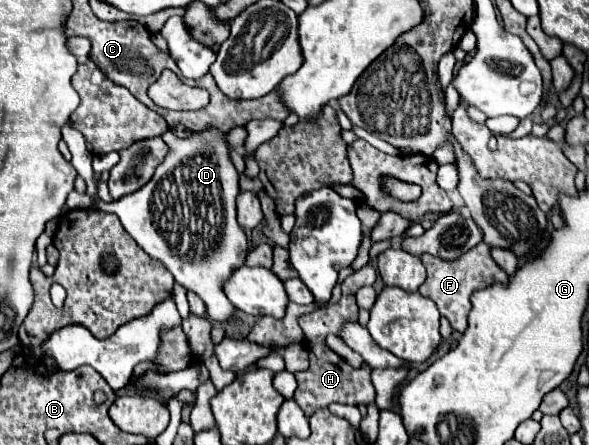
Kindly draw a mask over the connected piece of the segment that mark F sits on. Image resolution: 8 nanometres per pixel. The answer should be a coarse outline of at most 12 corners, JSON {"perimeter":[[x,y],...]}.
{"perimeter":[[484,241],[454,261],[422,255],[420,295],[454,331],[468,327],[470,295],[508,275]]}

